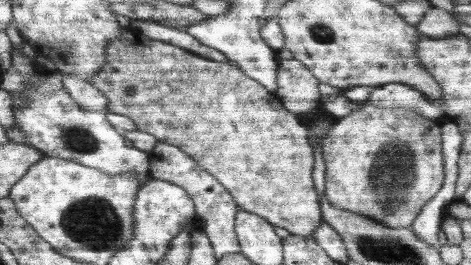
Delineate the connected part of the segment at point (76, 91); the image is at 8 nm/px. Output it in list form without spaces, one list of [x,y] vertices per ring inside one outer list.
[[[62,75],[63,88],[80,107],[90,111],[107,112],[107,97],[88,80],[71,75]]]

